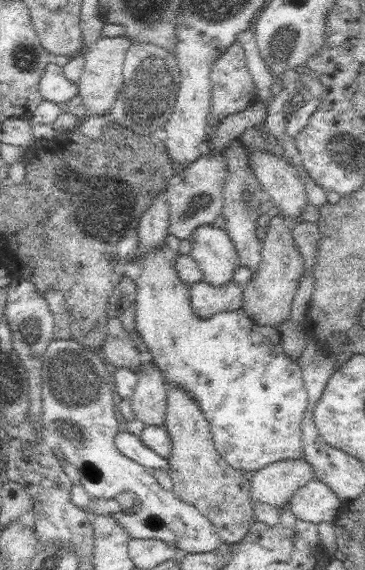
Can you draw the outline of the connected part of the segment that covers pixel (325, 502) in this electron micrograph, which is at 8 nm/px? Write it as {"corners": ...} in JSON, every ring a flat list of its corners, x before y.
{"corners":[[311,479,289,501,295,519,305,523,335,523,337,509,343,505,337,495,321,481]]}

